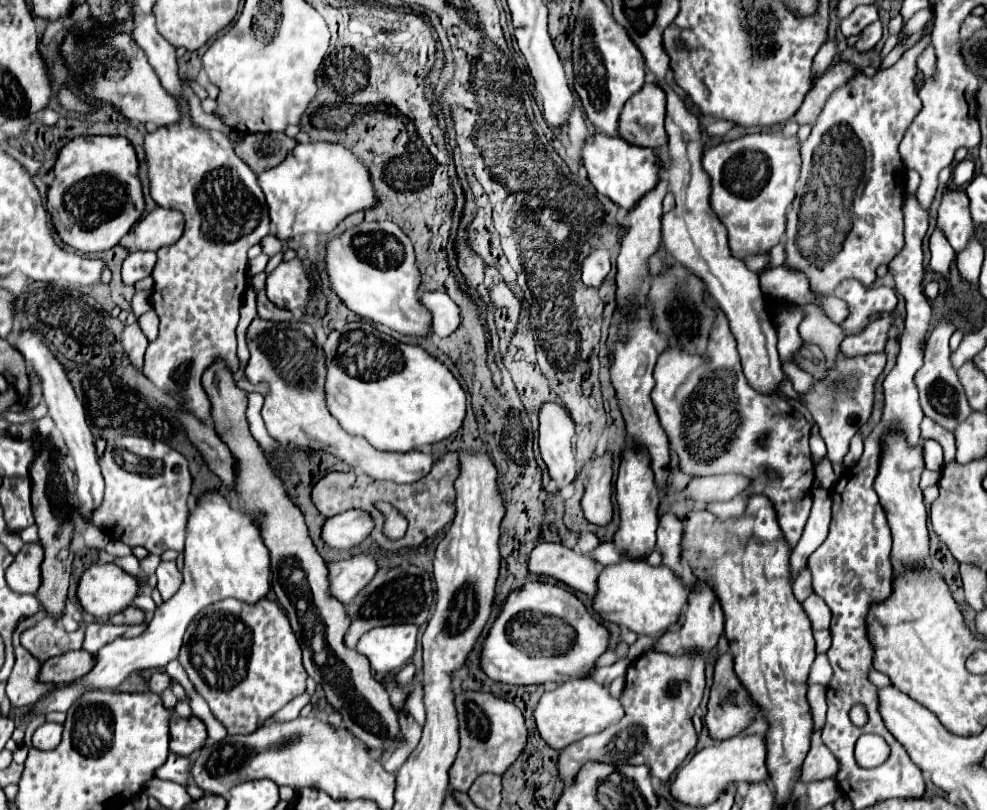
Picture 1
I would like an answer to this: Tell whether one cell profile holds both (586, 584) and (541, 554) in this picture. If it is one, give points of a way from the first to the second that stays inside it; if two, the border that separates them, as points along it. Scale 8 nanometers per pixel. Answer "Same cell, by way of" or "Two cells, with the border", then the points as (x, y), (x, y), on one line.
Same cell, by way of (562, 576)

